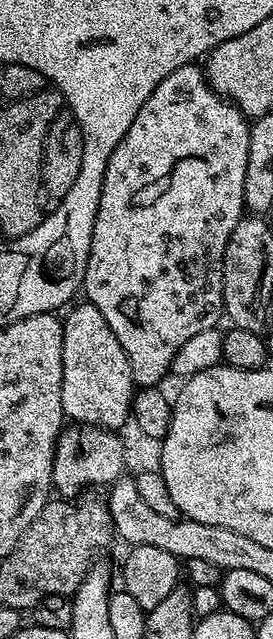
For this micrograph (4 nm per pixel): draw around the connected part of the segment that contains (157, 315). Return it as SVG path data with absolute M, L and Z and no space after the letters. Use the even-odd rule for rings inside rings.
M188 63L159 81L107 161L83 295L107 317L111 333L127 353L131 377L138 388L158 386L160 379L170 374L179 348L195 333L222 322L225 246L231 229L247 211L243 181L247 177L250 126L250 120L234 103L213 90L204 70L197 63Z

